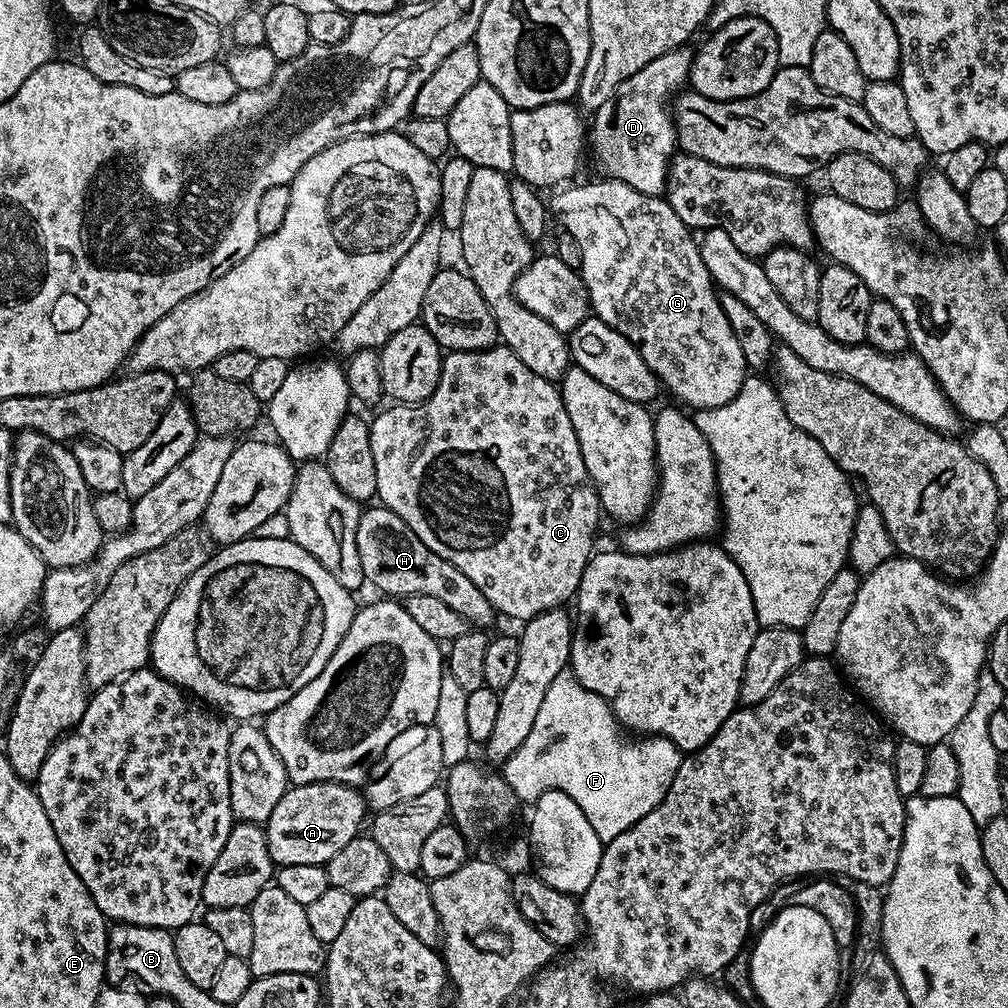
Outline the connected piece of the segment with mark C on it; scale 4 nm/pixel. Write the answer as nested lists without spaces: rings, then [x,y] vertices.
[[[503,346],[483,348],[480,352],[449,351],[442,362],[440,381],[434,394],[422,404],[411,406],[392,406],[385,412],[380,412],[370,420],[370,448],[374,450],[374,470],[378,474],[376,496],[383,507],[389,508],[434,554],[446,558],[490,602],[490,606],[497,613],[509,616],[512,620],[527,622],[533,620],[551,608],[558,608],[575,597],[580,589],[582,574],[586,570],[588,561],[594,555],[592,543],[596,540],[596,527],[600,524],[602,509],[600,495],[596,492],[594,482],[586,470],[586,462],[582,458],[582,450],[578,446],[578,438],[574,434],[574,426],[570,422],[570,414],[566,414],[566,406],[560,397],[560,389],[555,383],[530,370],[530,366],[522,366],[522,362],[510,349]]]

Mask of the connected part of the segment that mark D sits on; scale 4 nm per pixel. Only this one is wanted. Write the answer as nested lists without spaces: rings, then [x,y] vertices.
[[[681,46],[654,58],[654,62],[646,62],[638,74],[630,74],[628,80],[614,90],[614,94],[602,102],[600,109],[593,111],[590,118],[590,156],[596,163],[596,168],[601,177],[609,180],[620,180],[626,186],[632,187],[639,194],[663,197],[668,186],[668,166],[673,156],[677,155],[678,145],[676,142],[676,121],[673,113],[664,109],[664,103],[671,101],[674,94],[689,83],[692,75],[693,49]]]

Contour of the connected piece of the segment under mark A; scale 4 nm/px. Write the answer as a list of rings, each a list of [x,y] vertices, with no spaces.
[[[337,780],[289,787],[270,814],[264,837],[273,865],[326,865],[346,842],[361,835],[360,823],[366,813],[365,797],[359,787],[340,784]]]

